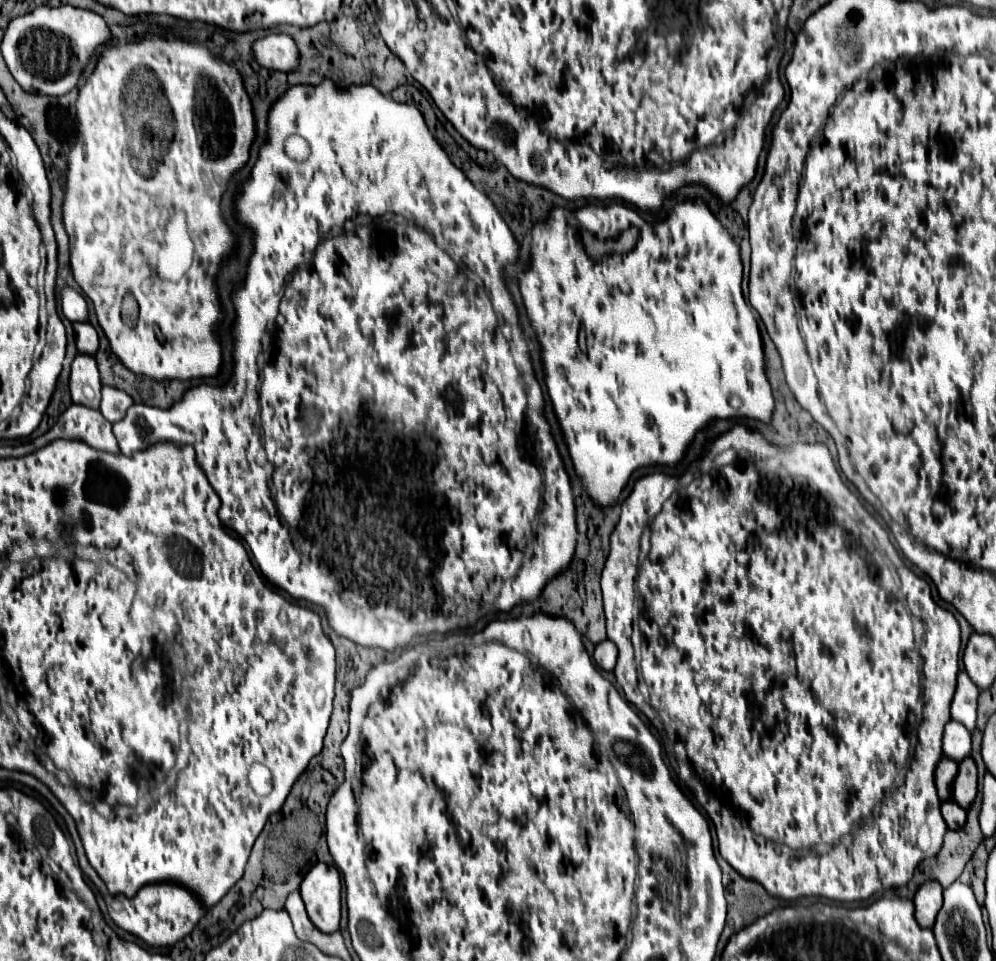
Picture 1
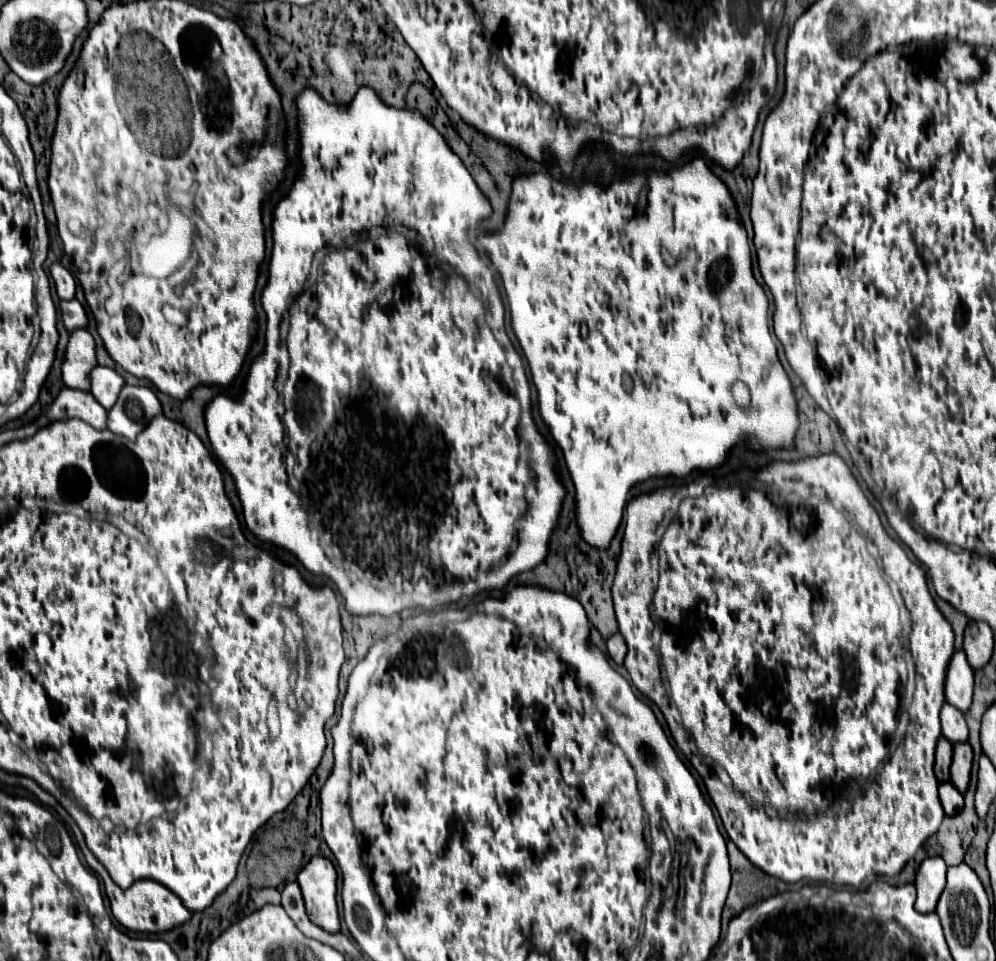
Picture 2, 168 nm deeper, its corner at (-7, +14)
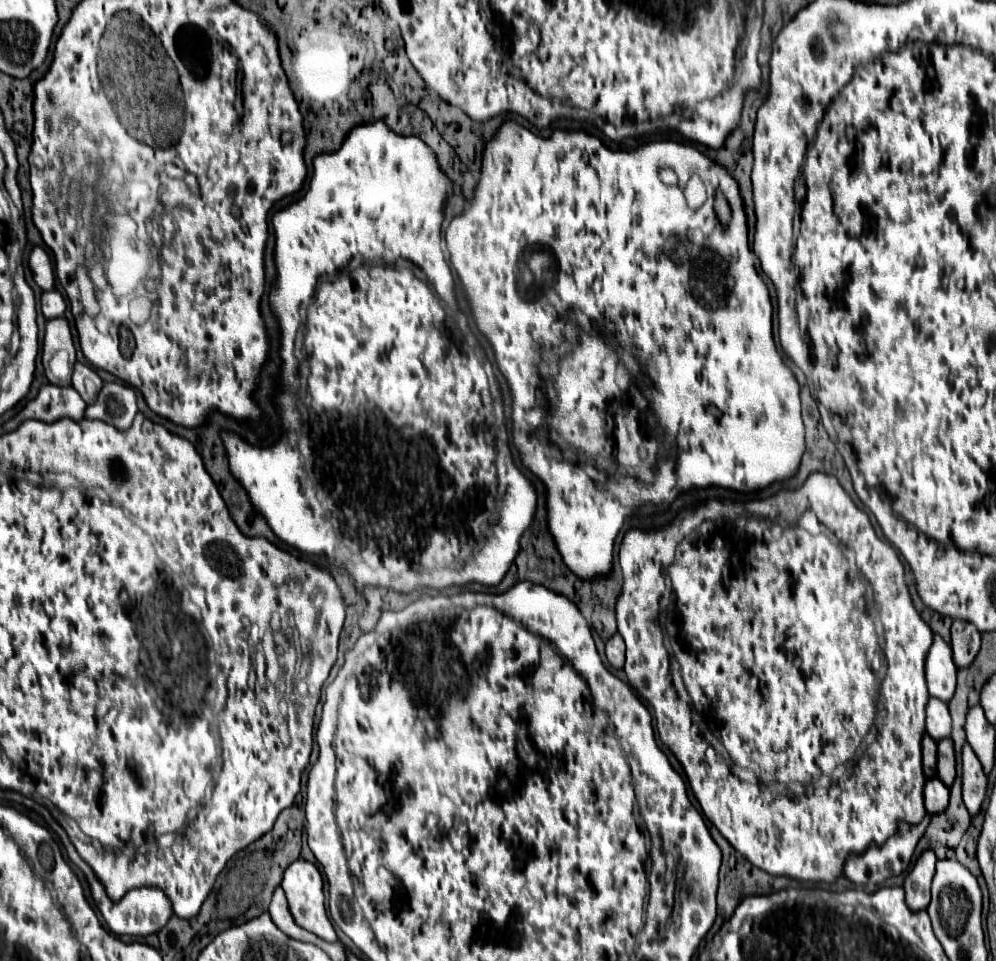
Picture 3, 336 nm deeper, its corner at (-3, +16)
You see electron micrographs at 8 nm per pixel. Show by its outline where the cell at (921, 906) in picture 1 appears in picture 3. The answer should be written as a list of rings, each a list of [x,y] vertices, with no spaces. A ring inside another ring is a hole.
[[[926,850],[910,870],[910,874],[904,880],[906,890],[906,904],[910,910],[924,910],[930,904],[930,882],[934,876],[934,864],[936,854],[932,850]]]

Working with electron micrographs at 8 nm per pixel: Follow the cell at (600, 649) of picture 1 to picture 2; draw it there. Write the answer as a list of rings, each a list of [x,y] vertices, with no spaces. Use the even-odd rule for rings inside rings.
[[[616,632],[614,636],[610,636],[608,642],[606,642],[606,646],[608,646],[610,658],[612,658],[616,664],[622,664],[622,662],[624,662],[624,656],[626,656],[626,642],[624,642],[622,634]]]

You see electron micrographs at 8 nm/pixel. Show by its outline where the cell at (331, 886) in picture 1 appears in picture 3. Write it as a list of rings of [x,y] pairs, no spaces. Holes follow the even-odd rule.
[[[296,860],[292,862],[286,872],[284,872],[284,878],[282,878],[282,884],[280,888],[284,890],[286,894],[286,900],[288,900],[288,908],[290,908],[290,914],[294,918],[294,922],[302,928],[306,928],[308,932],[314,932],[316,936],[320,936],[322,940],[326,942],[336,942],[336,932],[334,932],[334,926],[330,922],[330,918],[326,916],[326,910],[324,910],[324,890],[322,890],[322,876],[318,872],[318,868],[312,864],[312,862],[306,862],[306,860]]]

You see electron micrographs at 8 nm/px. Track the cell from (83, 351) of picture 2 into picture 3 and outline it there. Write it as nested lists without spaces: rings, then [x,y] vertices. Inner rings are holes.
[[[54,318],[54,320],[48,320],[46,322],[46,334],[44,334],[44,342],[42,342],[42,364],[46,368],[46,376],[52,384],[66,384],[58,378],[54,378],[50,374],[50,368],[48,368],[48,360],[52,358],[52,354],[56,354],[58,350],[66,350],[70,354],[72,360],[76,360],[76,350],[74,350],[74,344],[72,344],[72,334],[70,334],[70,326],[66,322],[66,318]]]

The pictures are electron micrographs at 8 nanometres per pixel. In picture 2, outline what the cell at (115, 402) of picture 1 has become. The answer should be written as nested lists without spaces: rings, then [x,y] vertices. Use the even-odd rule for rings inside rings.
[[[96,366],[92,370],[92,394],[106,410],[114,406],[122,388],[124,388],[124,378],[116,370],[106,366]]]

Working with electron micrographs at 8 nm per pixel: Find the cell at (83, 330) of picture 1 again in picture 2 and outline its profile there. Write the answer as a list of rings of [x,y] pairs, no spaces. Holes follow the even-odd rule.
[[[78,300],[62,302],[60,310],[62,310],[62,320],[70,332],[74,332],[78,328],[88,328],[88,314]]]

